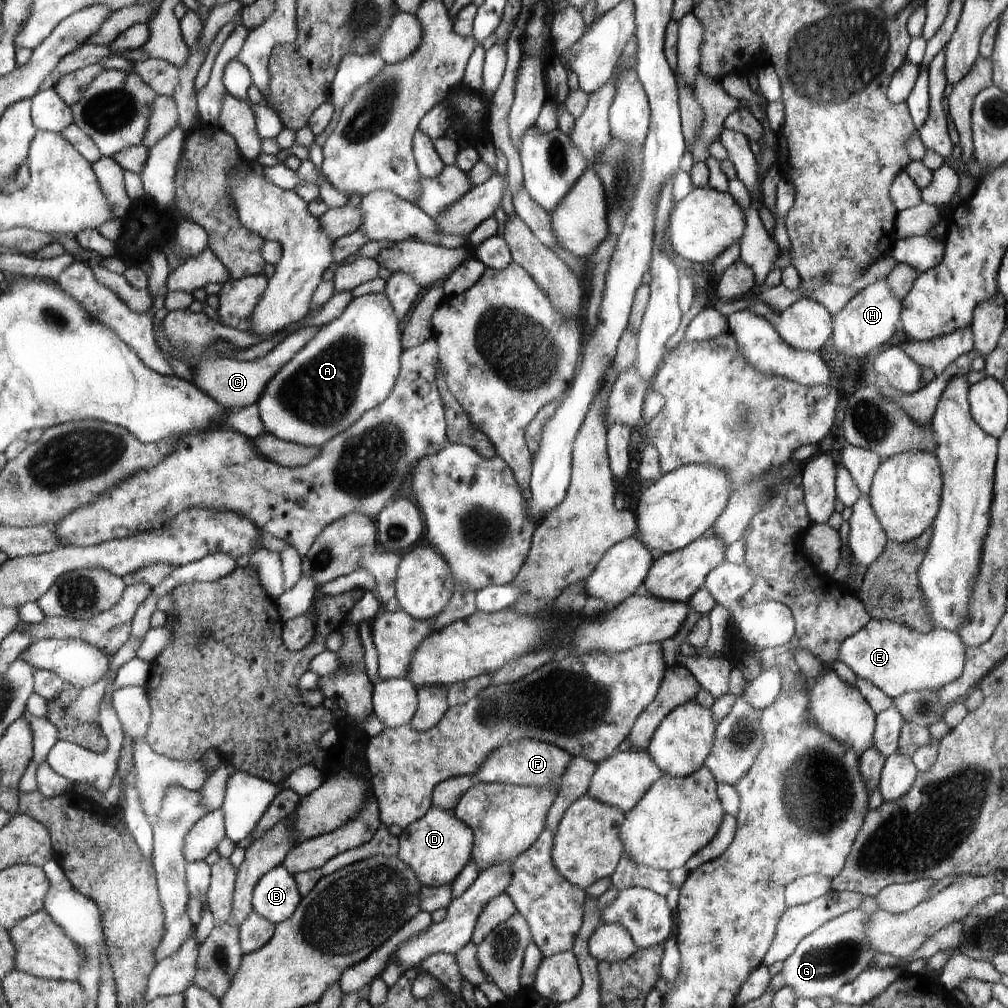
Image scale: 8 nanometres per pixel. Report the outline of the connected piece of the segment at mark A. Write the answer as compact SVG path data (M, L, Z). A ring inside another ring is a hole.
M382 294L356 297L336 320L319 328L310 342L282 366L266 386L258 406L259 419L265 431L275 438L308 447L322 446L359 421L364 414L389 398L397 384L398 366L405 352L400 342L400 322Z

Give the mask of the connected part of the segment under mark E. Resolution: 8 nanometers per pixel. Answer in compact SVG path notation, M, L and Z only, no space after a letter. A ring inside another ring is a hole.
M871 620L865 628L841 646L837 660L844 662L857 679L870 680L893 700L906 692L940 692L963 674L967 647L957 633L934 629L922 634L887 620Z

